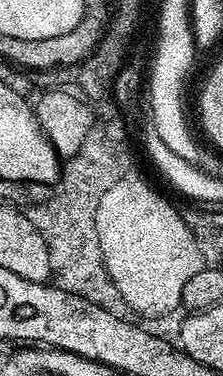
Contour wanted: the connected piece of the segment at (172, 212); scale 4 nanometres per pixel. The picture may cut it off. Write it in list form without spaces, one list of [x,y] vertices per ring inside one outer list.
[[[123,181],[101,199],[97,227],[101,227],[101,247],[105,247],[105,259],[109,259],[109,271],[113,271],[114,279],[109,279],[109,283],[115,283],[115,287],[105,287],[105,279],[89,279],[89,283],[65,283],[65,279],[55,279],[56,286],[82,295],[108,311],[118,310],[113,303],[116,290],[125,307],[148,317],[168,315],[181,307],[183,285],[207,266],[207,259],[197,244],[195,231],[184,224],[180,210],[173,208],[151,183]]]

